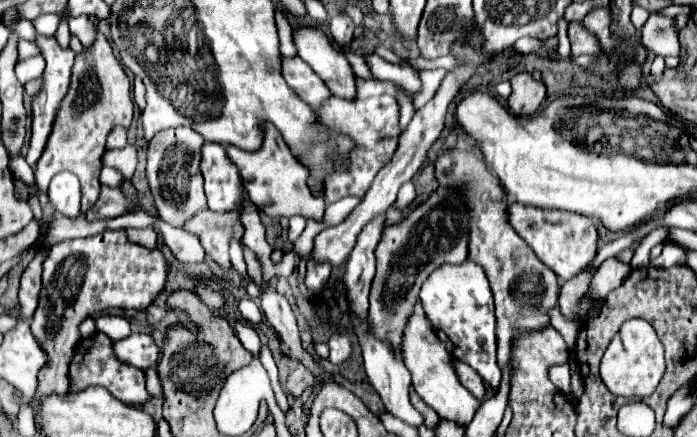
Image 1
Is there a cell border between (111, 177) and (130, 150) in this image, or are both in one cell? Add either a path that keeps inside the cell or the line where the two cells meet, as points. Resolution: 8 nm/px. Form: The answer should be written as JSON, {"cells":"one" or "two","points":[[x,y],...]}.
{"cells":"two","points":[[103,165],[111,166],[120,170],[124,177],[126,178],[126,180]]}

